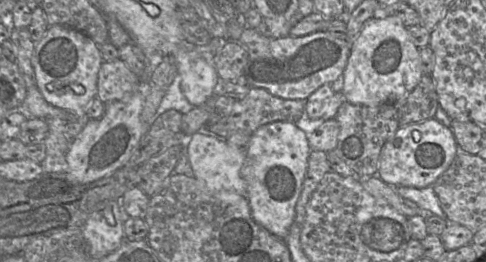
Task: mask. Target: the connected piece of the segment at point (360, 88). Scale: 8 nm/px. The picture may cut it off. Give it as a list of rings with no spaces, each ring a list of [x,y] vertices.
[[[397,17],[371,18],[353,42],[343,71],[344,100],[355,105],[378,106],[406,99],[422,76],[419,49],[410,41],[407,28]]]

